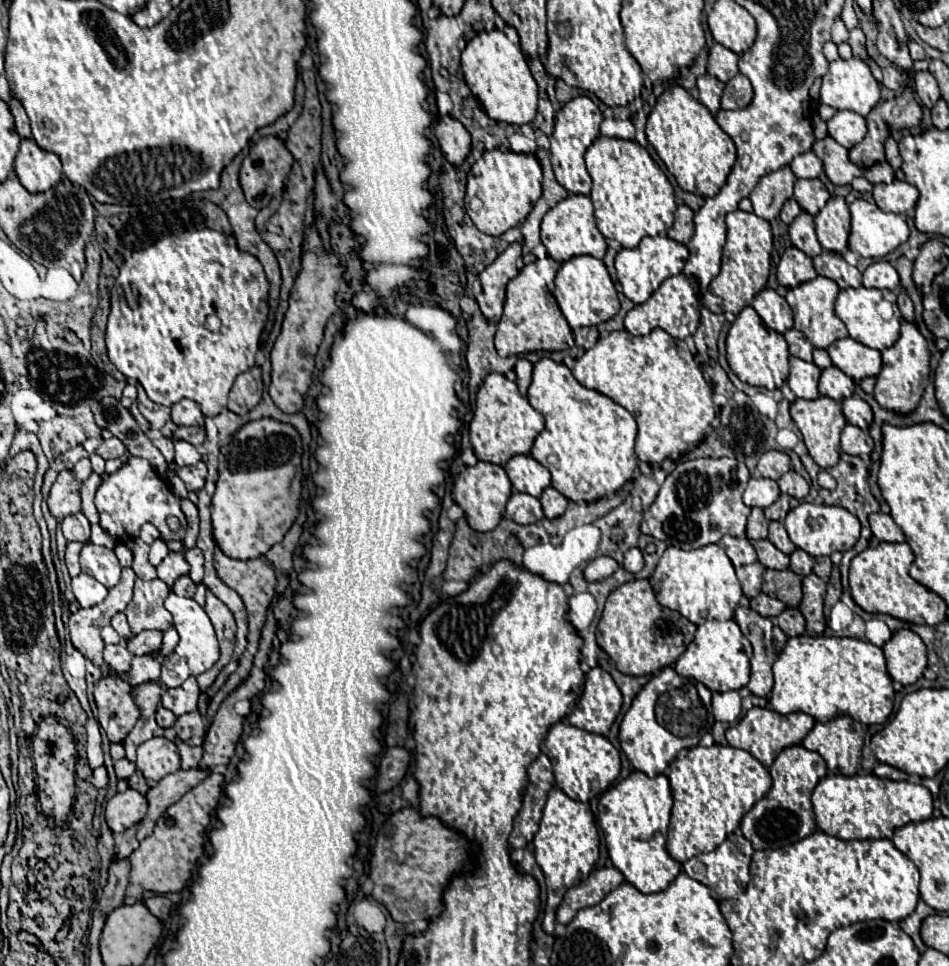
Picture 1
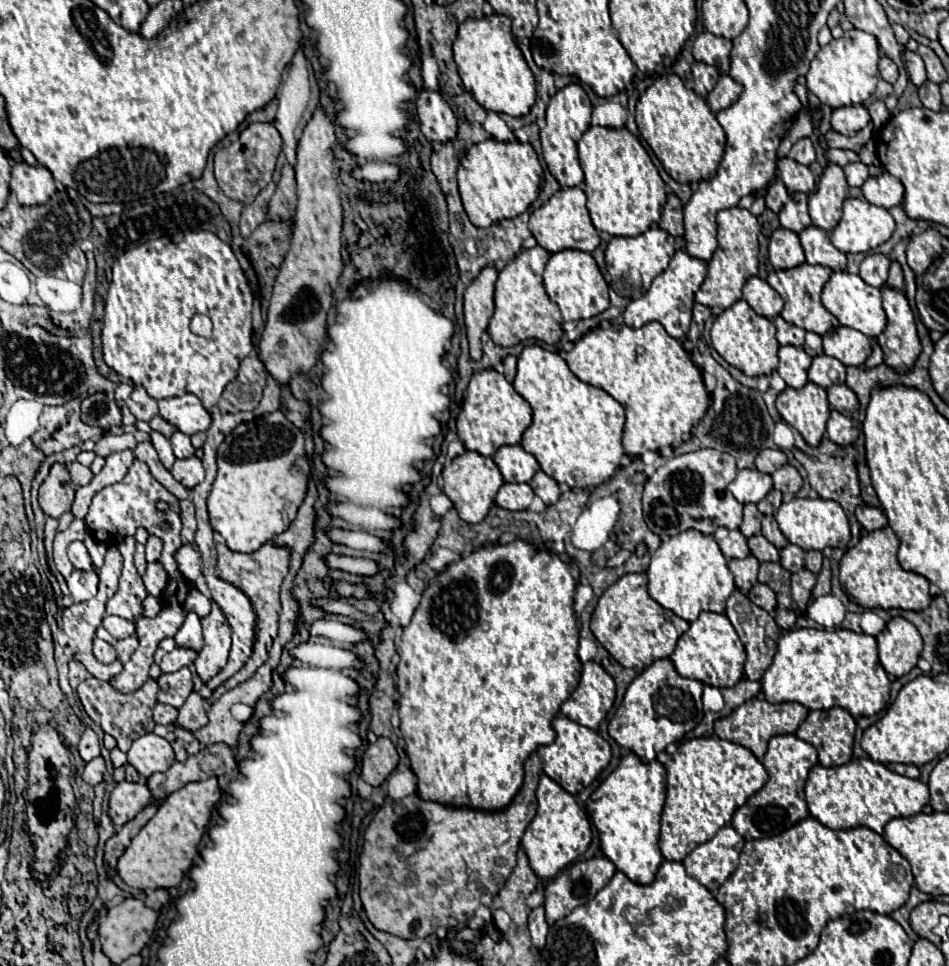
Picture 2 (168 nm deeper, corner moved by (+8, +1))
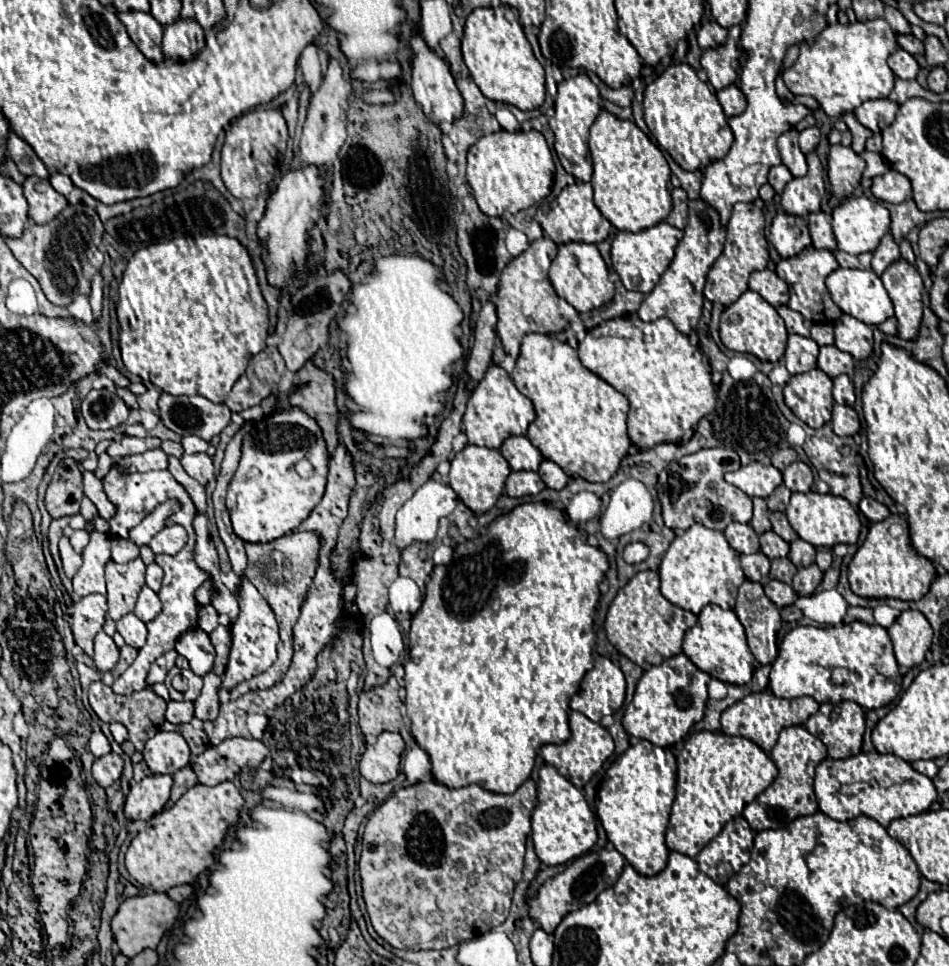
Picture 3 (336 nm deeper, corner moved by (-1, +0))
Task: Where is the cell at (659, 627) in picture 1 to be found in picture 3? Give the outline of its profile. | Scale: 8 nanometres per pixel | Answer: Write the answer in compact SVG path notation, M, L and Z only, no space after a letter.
M644 570L638 572L624 588L618 590L608 608L604 628L608 640L620 654L630 658L634 664L646 668L646 666L658 666L662 660L680 654L684 632L694 624L696 616L692 612L670 604L660 594L658 572Z

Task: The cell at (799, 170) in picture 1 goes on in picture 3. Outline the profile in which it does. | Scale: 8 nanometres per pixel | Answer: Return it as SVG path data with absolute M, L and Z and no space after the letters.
M806 128L800 132L800 150L804 154L810 154L814 150L818 150L818 144L820 144L820 130L818 128Z

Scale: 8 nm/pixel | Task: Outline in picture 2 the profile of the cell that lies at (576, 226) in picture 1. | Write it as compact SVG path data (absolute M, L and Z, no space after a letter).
M579 187L559 189L543 207L535 209L529 217L529 229L537 243L549 253L557 253L561 249L581 249L591 253L599 245L597 229L593 227L589 211L585 207L585 193Z

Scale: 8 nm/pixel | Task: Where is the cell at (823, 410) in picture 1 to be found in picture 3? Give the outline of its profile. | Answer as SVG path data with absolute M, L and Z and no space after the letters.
M818 368L796 374L784 388L784 402L810 428L824 426L832 418L832 380Z

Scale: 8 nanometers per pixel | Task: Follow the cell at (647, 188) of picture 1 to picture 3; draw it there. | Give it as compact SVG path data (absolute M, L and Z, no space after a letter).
M602 110L590 128L588 146L594 166L594 204L614 228L642 232L650 226L656 226L670 214L672 182L668 162L658 146L650 142L650 138L632 120L620 120Z

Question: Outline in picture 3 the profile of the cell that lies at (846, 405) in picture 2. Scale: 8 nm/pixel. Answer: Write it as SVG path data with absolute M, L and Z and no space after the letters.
M842 374L838 378L834 378L834 402L836 404L846 404L846 406L854 406L856 400L856 392L854 392L854 384L852 380Z

